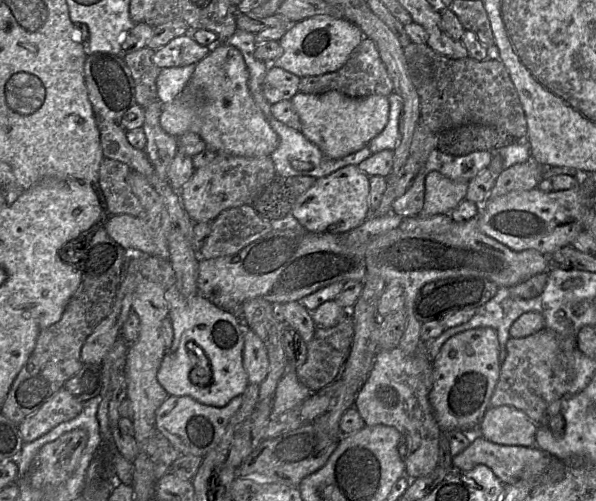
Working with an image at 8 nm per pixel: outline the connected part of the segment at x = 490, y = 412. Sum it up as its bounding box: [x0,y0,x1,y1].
[476,406,537,447]

